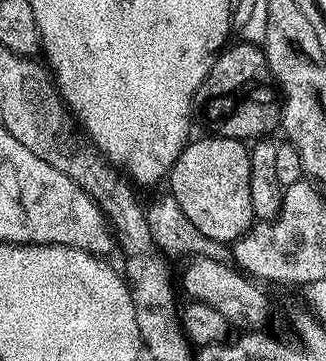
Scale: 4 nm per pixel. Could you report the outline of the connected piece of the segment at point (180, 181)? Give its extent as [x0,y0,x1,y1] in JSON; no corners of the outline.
[168,137,255,244]

